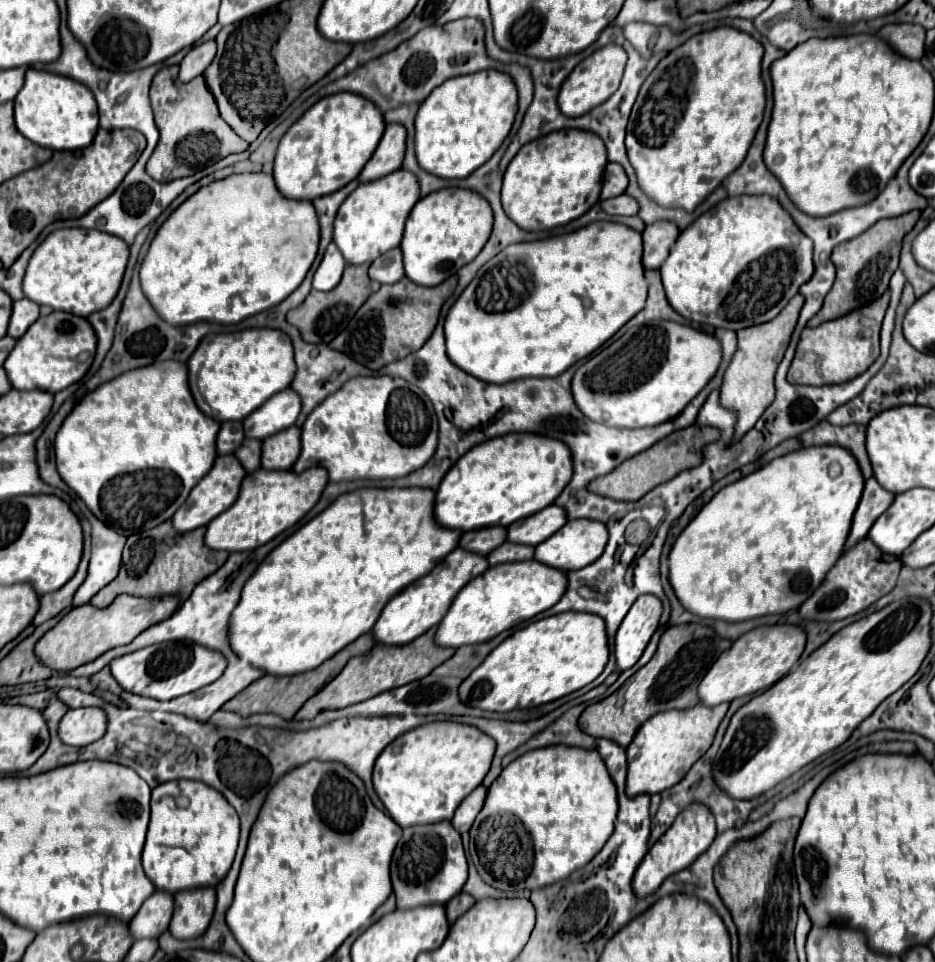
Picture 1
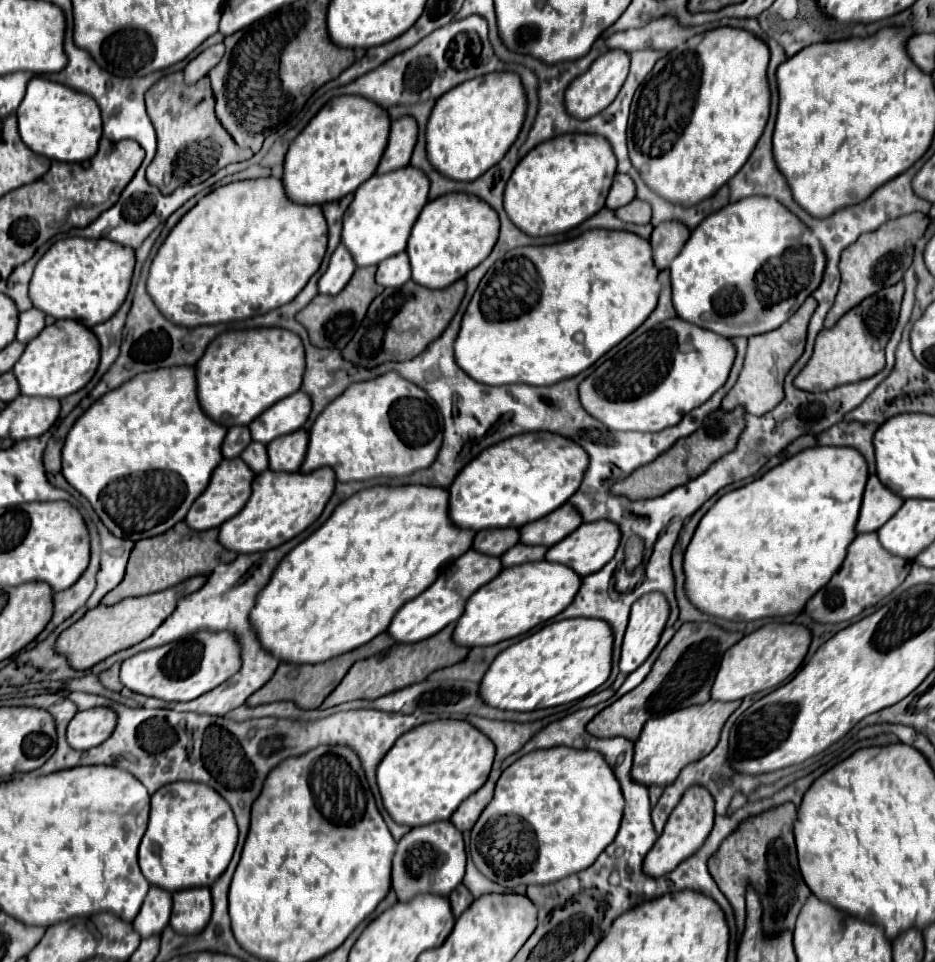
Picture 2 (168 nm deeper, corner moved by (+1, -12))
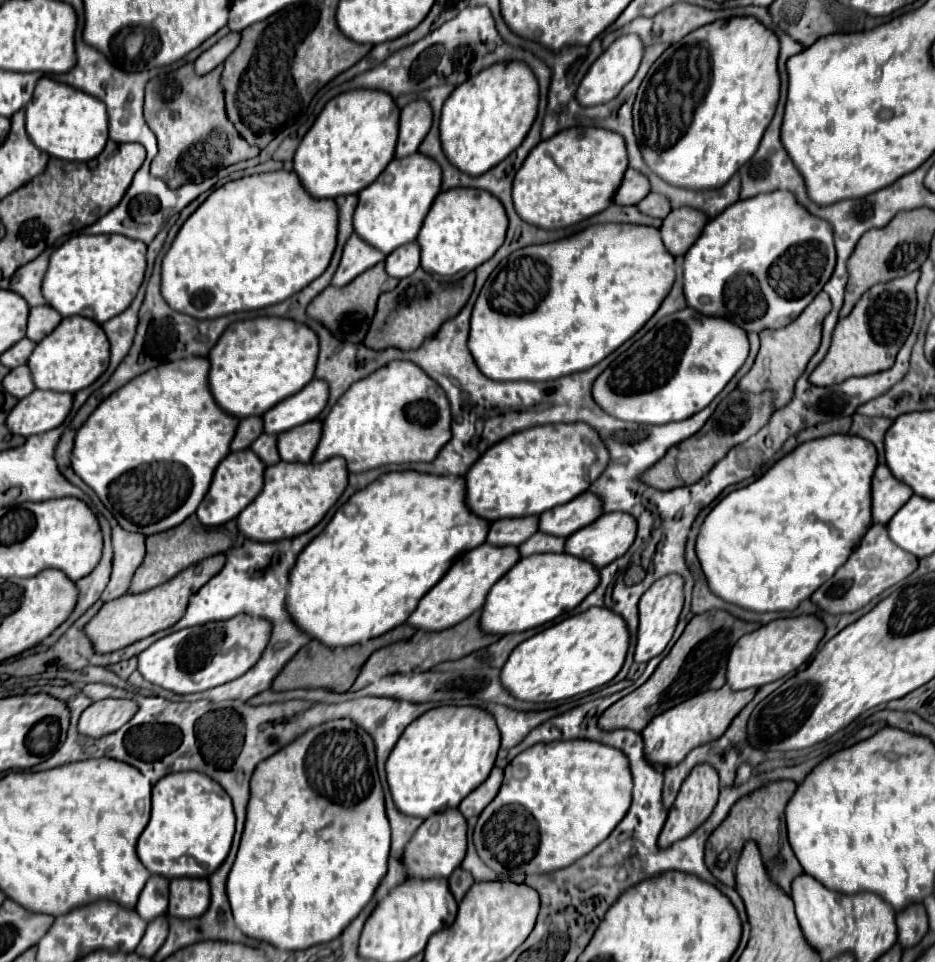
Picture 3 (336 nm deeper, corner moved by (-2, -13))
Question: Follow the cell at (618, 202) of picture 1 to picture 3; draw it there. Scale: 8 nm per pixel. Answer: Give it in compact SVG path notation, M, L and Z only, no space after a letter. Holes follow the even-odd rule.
M650 192L640 204L638 204L640 212L648 214L648 216L654 216L654 218L666 218L670 214L670 200L662 194L654 194Z

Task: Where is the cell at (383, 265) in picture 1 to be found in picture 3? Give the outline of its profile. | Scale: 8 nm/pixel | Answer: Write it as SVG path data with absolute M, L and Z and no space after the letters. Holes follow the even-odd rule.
M418 242L402 244L386 258L386 272L394 278L406 278L420 266L420 246Z

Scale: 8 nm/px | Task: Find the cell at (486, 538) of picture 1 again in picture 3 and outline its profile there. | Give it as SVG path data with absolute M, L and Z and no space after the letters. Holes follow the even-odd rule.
M524 516L518 520L494 520L486 542L494 546L520 546L534 532L538 532L538 520L538 516Z

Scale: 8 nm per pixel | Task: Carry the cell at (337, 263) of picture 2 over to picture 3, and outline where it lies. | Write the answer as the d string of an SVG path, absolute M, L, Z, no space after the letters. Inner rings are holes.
M352 234L344 246L344 254L342 254L340 266L334 274L332 286L346 286L358 274L362 274L364 270L382 262L384 258L386 258L386 254L382 254L382 252L378 252L378 248L366 244L360 236Z

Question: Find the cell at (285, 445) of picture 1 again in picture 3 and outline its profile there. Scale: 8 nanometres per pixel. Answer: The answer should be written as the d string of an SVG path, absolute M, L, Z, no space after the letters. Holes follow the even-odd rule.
M312 420L278 436L278 450L284 462L310 462L322 436L322 422Z

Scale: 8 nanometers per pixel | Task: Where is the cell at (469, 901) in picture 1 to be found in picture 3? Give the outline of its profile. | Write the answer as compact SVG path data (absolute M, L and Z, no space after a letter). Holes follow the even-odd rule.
M458 866L458 868L450 874L448 884L450 884L450 892L454 894L456 902L460 902L460 900L464 898L466 890L474 884L474 878L472 878L472 874L470 874L468 870L464 870L462 866Z

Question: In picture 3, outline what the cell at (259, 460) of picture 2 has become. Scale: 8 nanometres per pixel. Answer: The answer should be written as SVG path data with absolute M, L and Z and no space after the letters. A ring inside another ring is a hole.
M262 434L258 436L258 440L254 440L252 450L266 462L266 466L280 462L280 454L278 454L278 446L276 446L276 434Z

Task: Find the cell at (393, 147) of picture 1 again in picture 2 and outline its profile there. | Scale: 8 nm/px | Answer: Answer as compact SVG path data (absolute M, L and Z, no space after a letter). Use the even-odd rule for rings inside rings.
M401 117L391 123L391 135L387 149L381 157L381 163L377 167L377 175L397 171L401 167L409 165L411 151L417 143L417 123L411 117Z

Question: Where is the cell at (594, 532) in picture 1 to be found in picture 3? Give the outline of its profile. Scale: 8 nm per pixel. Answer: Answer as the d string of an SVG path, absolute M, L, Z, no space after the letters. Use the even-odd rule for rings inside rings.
M606 512L602 514L598 520L594 520L592 524L580 528L578 532L574 532L568 540L566 540L566 552L578 558L584 558L588 562L592 562L594 566L602 568L606 564L610 564L614 558L624 556L624 552L632 546L636 538L636 520L632 514L626 512Z

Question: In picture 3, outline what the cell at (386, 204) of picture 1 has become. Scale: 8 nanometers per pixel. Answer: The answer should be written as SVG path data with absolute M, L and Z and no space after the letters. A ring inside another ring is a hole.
M414 152L406 158L394 158L386 170L366 188L362 190L358 208L354 212L354 230L368 244L376 246L384 254L390 254L398 246L416 240L422 222L440 192L442 170L434 164L432 158Z

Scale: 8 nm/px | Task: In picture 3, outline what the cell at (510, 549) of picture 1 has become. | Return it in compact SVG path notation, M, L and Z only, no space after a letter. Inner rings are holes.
M536 532L534 536L530 536L530 540L526 540L520 546L520 556L542 554L542 552L564 552L564 542L566 538L550 536L546 532Z

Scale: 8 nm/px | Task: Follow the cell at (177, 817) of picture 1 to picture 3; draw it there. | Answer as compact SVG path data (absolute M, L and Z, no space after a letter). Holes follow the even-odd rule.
M194 770L166 774L152 788L152 814L138 838L138 858L152 874L208 878L230 852L234 822L232 800L216 780Z

